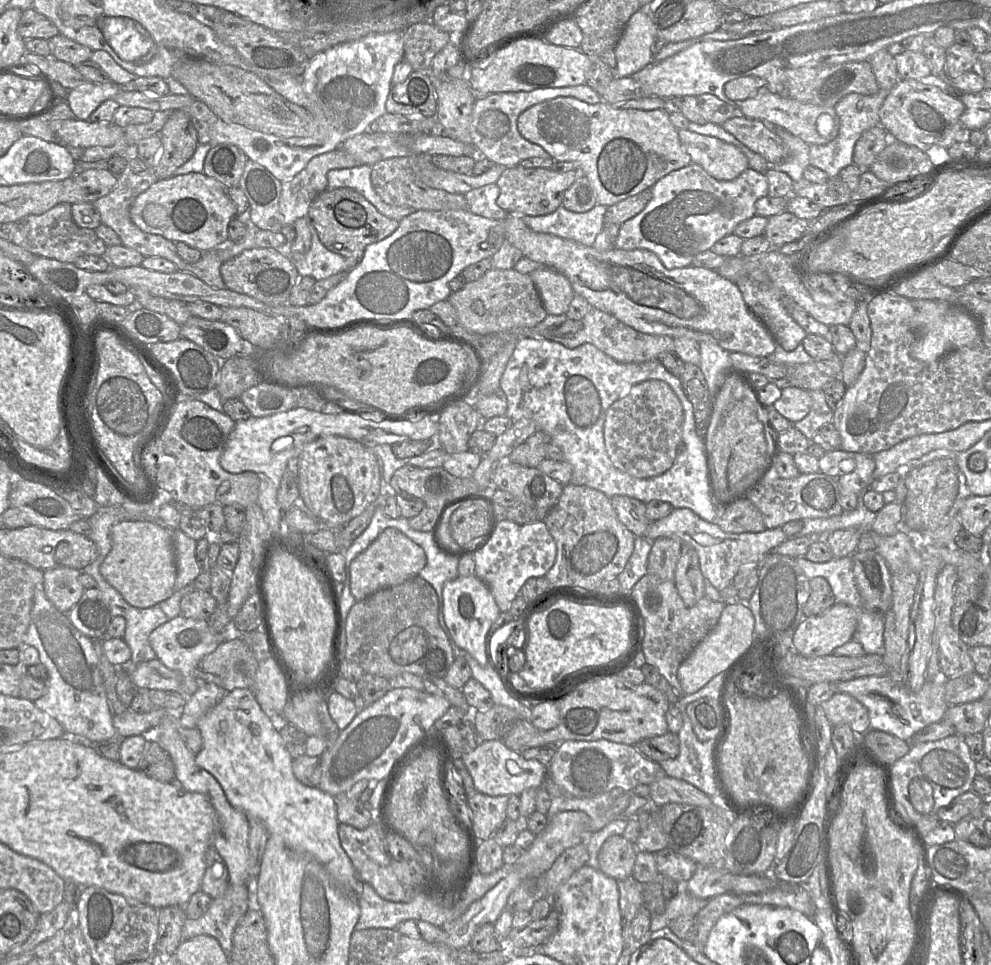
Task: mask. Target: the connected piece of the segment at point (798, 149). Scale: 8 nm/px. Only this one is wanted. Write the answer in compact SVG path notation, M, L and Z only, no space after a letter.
M774 127L775 133L783 140L789 149L789 156L786 160L772 165L775 170L786 173L794 182L803 179L803 171L810 164L809 145L800 138L793 136L782 127Z

